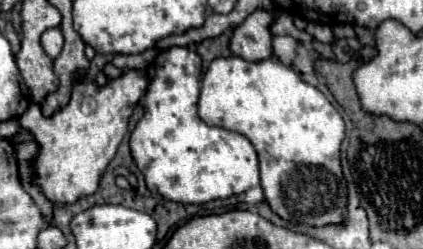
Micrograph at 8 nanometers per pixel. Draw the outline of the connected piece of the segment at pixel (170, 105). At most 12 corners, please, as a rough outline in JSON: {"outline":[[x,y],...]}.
{"outline":[[200,56],[146,68],[130,152],[182,204],[260,186],[250,140],[196,110]]}

